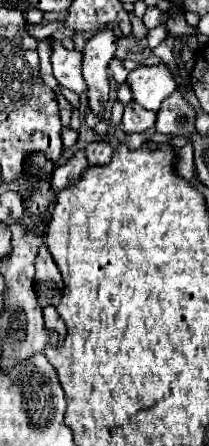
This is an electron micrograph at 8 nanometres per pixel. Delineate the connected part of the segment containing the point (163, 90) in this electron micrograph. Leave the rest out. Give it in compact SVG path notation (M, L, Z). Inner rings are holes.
M164 63L136 67L128 73L128 83L132 87L134 101L152 111L158 111L160 103L178 89L172 69Z

